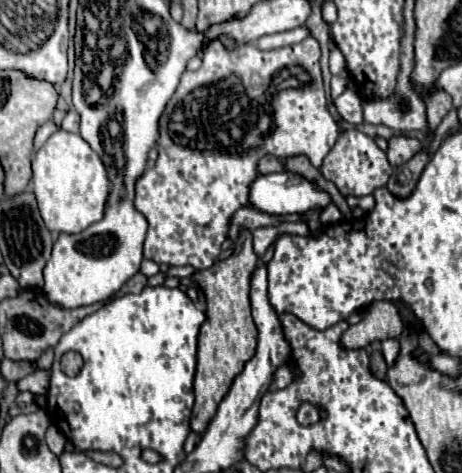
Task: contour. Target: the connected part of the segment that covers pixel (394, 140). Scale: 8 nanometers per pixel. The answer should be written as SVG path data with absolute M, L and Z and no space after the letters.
M391 136L389 138L389 148L387 148L387 156L391 166L401 166L405 164L409 158L413 158L419 150L421 150L421 142L409 136Z

